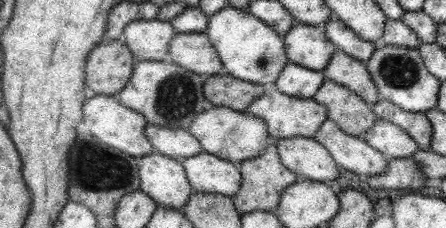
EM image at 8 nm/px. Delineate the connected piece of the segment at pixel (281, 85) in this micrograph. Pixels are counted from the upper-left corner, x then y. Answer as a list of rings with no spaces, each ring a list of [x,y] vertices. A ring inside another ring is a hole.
[[[290,62],[286,63],[280,72],[273,86],[292,97],[311,98],[326,80],[323,70],[312,71]]]

